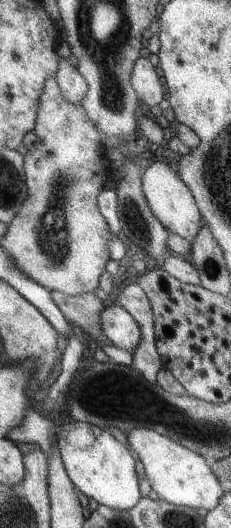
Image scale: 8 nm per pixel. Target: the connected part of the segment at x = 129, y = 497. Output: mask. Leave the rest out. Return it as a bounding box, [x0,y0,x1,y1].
[58,419,141,511]

